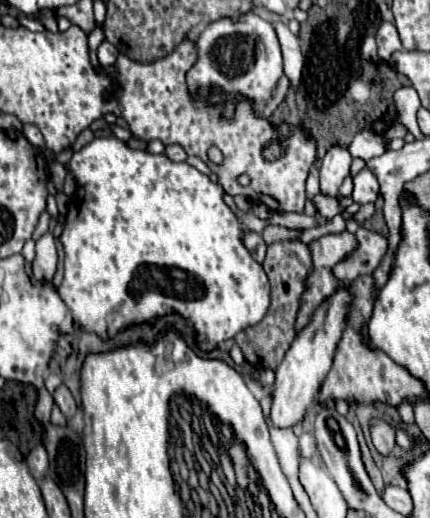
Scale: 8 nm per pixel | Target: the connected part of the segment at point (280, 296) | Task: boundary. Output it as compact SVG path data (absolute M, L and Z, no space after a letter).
M302 240L270 244L262 266L264 266L264 272L266 272L266 276L270 280L270 288L272 288L272 300L270 300L268 314L256 326L248 326L242 332L238 332L236 342L252 366L258 366L262 370L266 370L266 368L274 370L282 362L286 350L290 348L290 344L296 336L294 324L296 324L302 294L306 290L304 280L310 276L310 270L314 270L314 266L312 266L312 258L310 258L310 248Z

